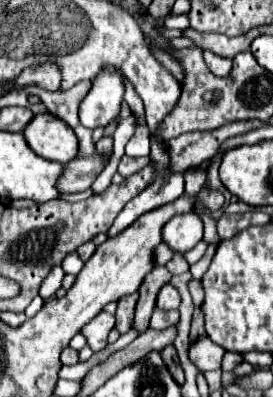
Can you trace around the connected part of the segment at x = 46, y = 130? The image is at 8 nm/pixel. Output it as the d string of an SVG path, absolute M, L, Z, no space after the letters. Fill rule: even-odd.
M38 113L24 129L24 137L30 149L48 161L68 163L78 155L78 137L52 113Z

